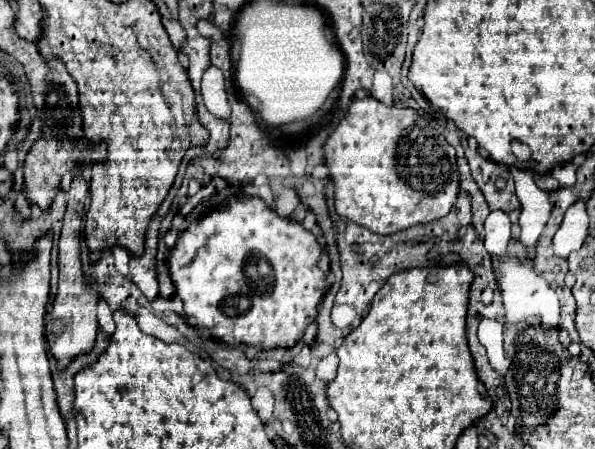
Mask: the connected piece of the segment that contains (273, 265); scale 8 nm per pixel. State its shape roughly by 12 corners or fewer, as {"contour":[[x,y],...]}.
{"contour":[[260,198],[176,242],[170,278],[214,338],[292,348],[322,248]]}

